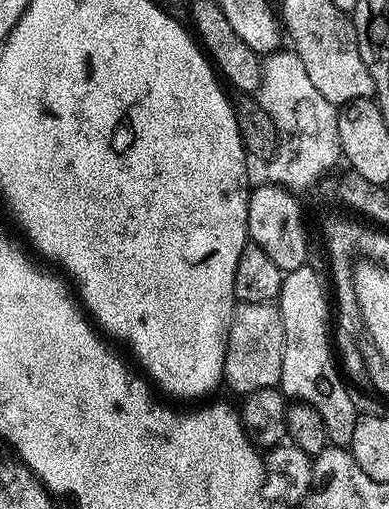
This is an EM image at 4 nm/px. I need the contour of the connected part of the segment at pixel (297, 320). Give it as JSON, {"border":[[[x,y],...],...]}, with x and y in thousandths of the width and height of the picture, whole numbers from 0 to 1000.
{"border":[[[781,521],[776,527],[763,530],[743,530],[733,536],[730,556],[720,568],[720,582],[715,587],[715,599],[720,603],[720,619],[725,621],[725,644],[730,646],[730,697],[725,699],[725,739],[720,741],[717,764],[733,766],[743,774],[743,784],[769,786],[776,790],[794,790],[799,798],[817,809],[817,817],[828,817],[828,833],[838,833],[838,849],[843,851],[846,870],[856,876],[882,876],[887,880],[902,878],[905,859],[910,857],[910,833],[920,819],[920,804],[915,806],[915,790],[905,784],[897,752],[879,741],[877,723],[869,717],[866,705],[859,701],[859,672],[848,662],[848,648],[843,656],[843,593],[848,601],[848,585],[838,576],[833,580],[833,558],[838,566],[838,554],[823,548],[823,538],[812,530],[799,530],[799,521]]]}

